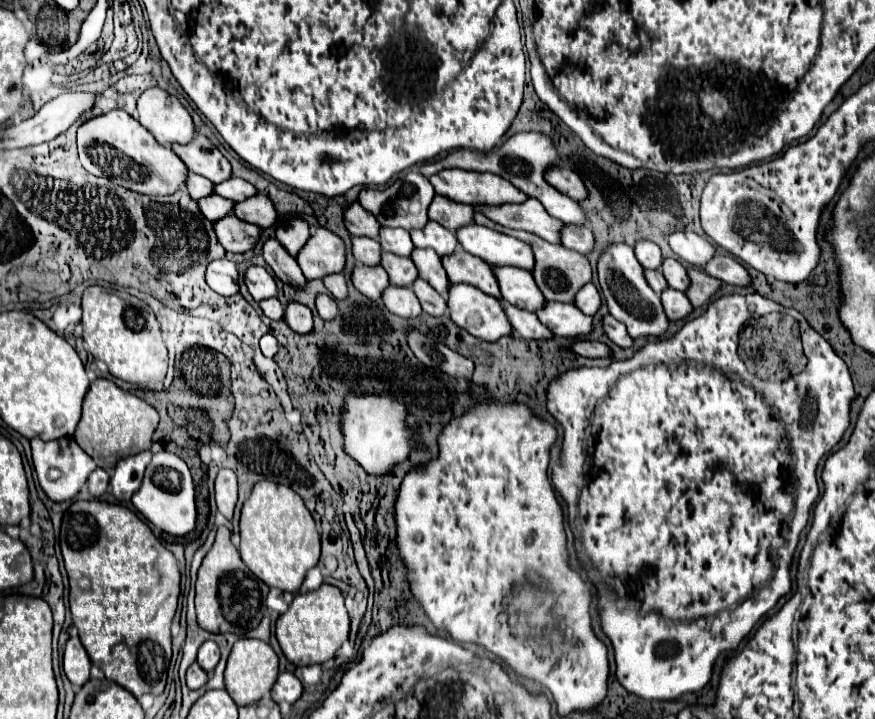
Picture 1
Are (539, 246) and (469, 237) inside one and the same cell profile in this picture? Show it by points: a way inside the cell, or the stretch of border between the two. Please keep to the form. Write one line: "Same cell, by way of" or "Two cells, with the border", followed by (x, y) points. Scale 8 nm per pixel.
Two cells, with the border (474, 223), (497, 230), (502, 234), (513, 236), (530, 244), (535, 256), (535, 268), (532, 273)

